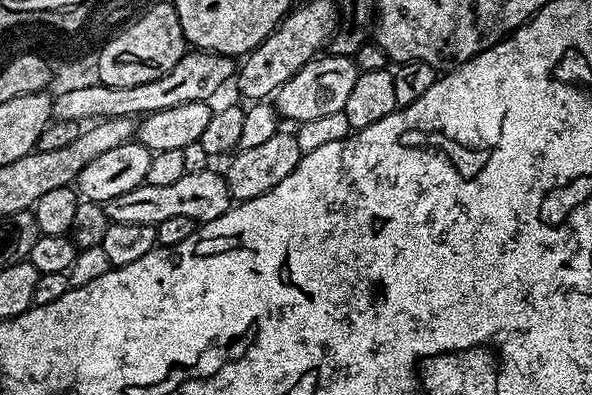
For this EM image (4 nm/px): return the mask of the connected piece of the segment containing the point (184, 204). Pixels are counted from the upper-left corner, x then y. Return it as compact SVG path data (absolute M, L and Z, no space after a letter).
M209 167L202 171L184 173L182 179L170 183L167 187L154 187L142 184L134 191L126 191L126 195L118 195L114 199L103 202L104 213L109 222L121 221L122 223L146 223L157 225L162 219L170 219L174 215L186 215L198 223L218 219L231 209L234 198L228 189L228 179L223 172L215 173L215 168Z

